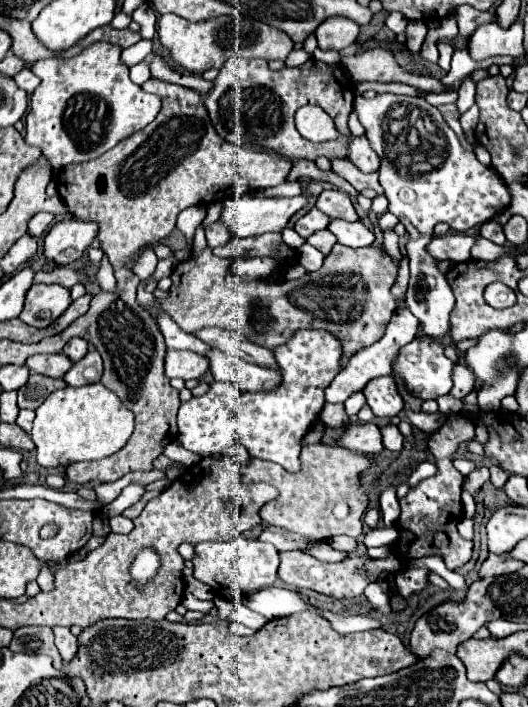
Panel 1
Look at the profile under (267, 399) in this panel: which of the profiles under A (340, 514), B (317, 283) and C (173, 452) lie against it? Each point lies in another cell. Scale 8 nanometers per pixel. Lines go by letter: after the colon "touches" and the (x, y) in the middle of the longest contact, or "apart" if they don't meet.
A: touches (281, 465)
B: touches (318, 328)
C: touches (190, 450)

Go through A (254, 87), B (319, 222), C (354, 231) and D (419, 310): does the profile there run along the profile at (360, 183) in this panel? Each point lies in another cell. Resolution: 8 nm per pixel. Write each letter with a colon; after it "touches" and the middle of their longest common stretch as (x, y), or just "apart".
A: touches (338, 158)
B: apart
C: apart
D: touches (380, 183)

